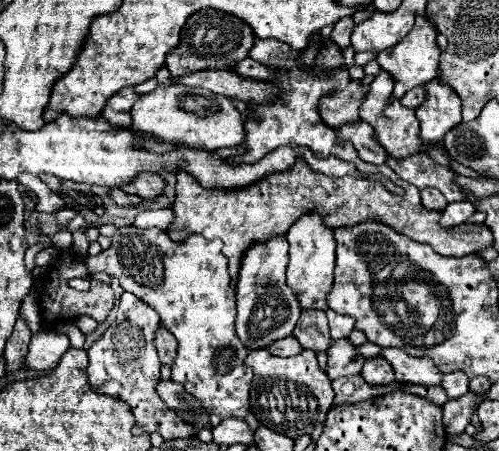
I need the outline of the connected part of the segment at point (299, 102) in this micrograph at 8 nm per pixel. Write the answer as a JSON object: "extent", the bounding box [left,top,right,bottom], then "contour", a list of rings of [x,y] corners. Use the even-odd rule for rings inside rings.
{"extent":[229,39,395,181],"contour":[[[255,39],[255,45],[251,49],[251,59],[265,63],[265,65],[277,65],[281,71],[281,77],[277,81],[273,81],[273,85],[277,85],[279,89],[283,89],[283,95],[277,99],[277,103],[273,105],[255,105],[253,107],[253,115],[257,117],[247,117],[247,137],[245,137],[245,145],[247,145],[247,153],[245,155],[237,155],[231,157],[229,161],[235,161],[235,165],[239,161],[259,161],[259,157],[265,157],[267,153],[271,153],[273,149],[281,147],[281,145],[307,145],[317,157],[343,157],[347,161],[353,161],[357,165],[357,169],[365,175],[387,175],[395,181],[395,173],[383,165],[383,167],[375,167],[371,163],[365,163],[359,159],[359,155],[355,153],[355,149],[351,149],[351,145],[339,145],[335,143],[335,129],[327,127],[321,117],[319,117],[319,99],[323,95],[327,95],[333,89],[343,89],[351,79],[349,79],[349,71],[347,69],[339,69],[339,65],[343,63],[343,55],[339,53],[339,49],[331,49],[331,41],[325,43],[325,47],[319,51],[317,59],[315,59],[315,67],[313,67],[313,75],[307,75],[305,69],[299,65],[299,55],[301,53],[293,53],[293,49],[281,41],[275,39]],[[325,69],[331,69],[333,75],[323,75]]]}

